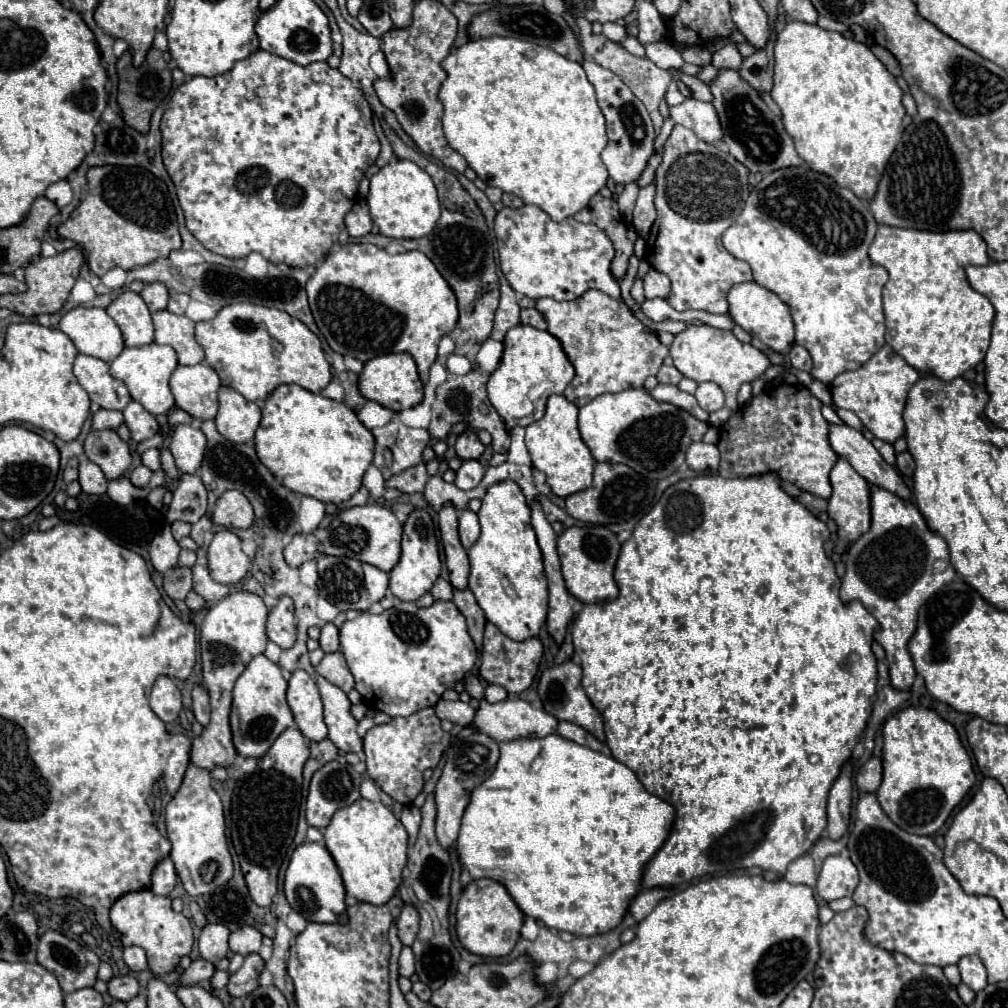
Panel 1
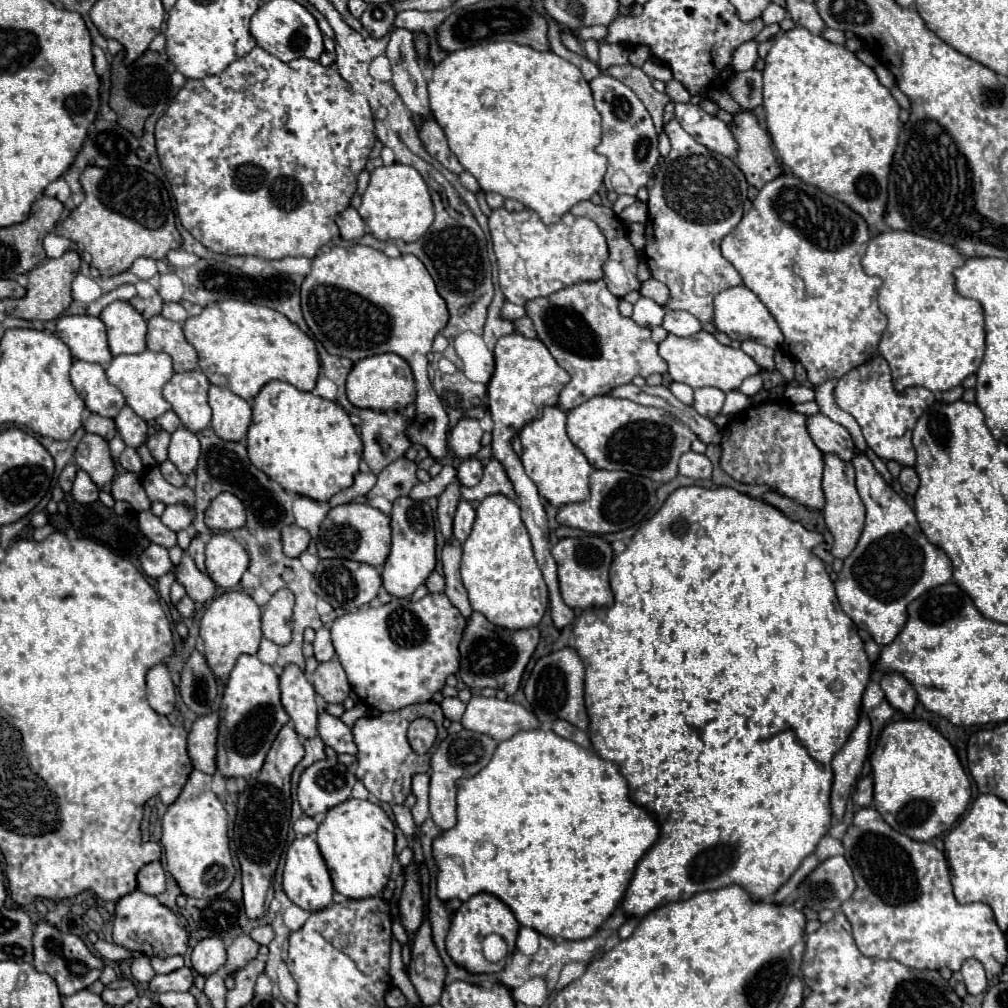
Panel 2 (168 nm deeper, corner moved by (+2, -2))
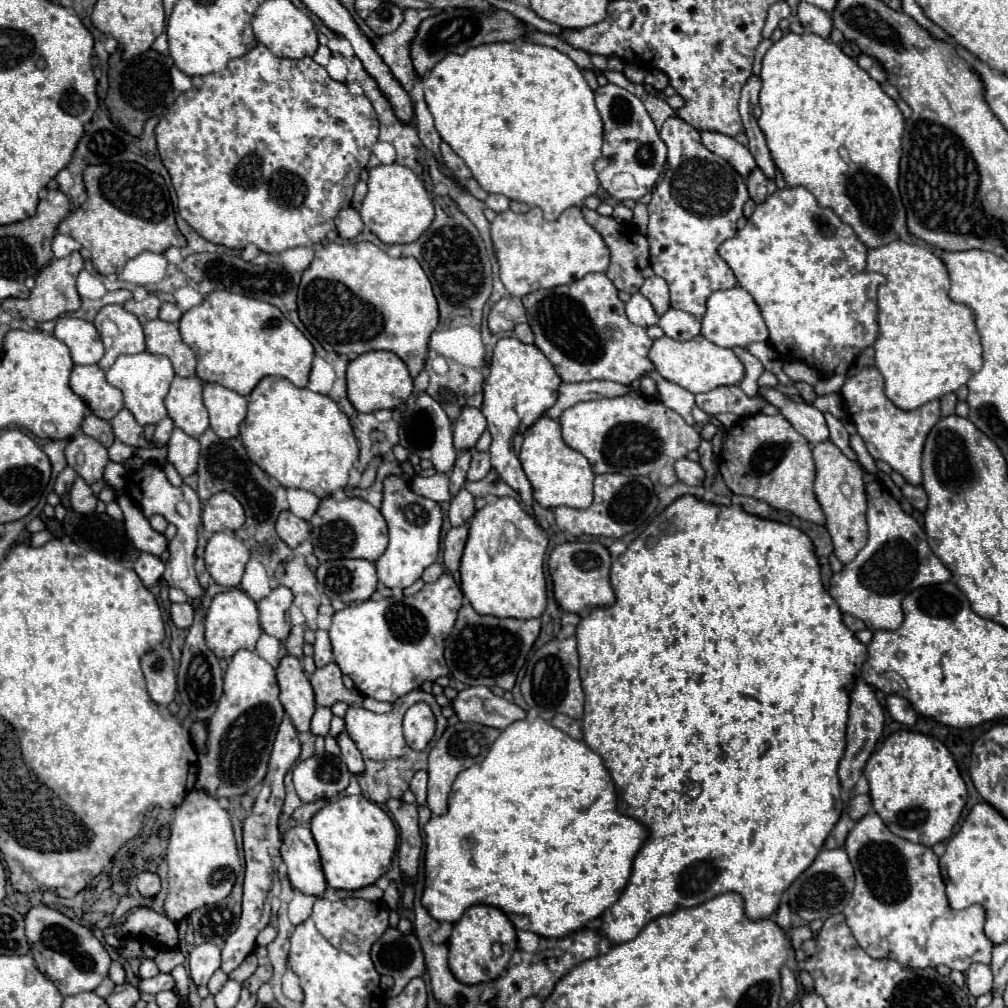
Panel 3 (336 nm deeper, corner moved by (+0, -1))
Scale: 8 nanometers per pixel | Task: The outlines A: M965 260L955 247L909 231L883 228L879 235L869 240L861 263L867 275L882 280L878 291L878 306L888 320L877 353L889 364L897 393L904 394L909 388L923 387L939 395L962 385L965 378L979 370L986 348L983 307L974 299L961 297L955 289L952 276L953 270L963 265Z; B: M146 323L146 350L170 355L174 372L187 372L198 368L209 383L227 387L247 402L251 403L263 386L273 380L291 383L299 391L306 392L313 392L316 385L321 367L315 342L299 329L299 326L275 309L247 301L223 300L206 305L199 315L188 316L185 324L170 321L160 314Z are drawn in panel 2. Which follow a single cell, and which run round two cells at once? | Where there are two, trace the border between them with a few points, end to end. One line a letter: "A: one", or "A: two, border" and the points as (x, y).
A: one
B: two, border (182, 324), (182, 333), (196, 353), (198, 367)

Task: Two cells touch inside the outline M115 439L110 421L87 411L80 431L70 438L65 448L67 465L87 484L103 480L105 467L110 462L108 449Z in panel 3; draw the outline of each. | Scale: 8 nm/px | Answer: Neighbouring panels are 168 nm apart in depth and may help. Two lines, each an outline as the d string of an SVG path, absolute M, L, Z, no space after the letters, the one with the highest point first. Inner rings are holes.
M88 411L80 426L80 431L83 431L86 436L91 436L94 440L101 442L105 449L109 449L116 439L110 421L103 420Z
M78 431L70 438L65 457L67 465L74 468L78 477L90 485L104 479L105 467L110 462L108 449L91 436L86 436L83 431Z

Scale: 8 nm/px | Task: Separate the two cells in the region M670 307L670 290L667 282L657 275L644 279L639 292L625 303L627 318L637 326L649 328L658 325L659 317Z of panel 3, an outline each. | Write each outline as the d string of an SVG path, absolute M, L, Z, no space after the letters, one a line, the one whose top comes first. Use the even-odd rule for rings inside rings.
M652 275L650 278L644 279L644 284L639 292L651 302L657 316L660 317L669 310L670 290L667 287L667 282L659 276Z
M640 292L631 295L631 299L625 303L625 311L632 324L643 328L658 325L659 316L655 313L651 302Z

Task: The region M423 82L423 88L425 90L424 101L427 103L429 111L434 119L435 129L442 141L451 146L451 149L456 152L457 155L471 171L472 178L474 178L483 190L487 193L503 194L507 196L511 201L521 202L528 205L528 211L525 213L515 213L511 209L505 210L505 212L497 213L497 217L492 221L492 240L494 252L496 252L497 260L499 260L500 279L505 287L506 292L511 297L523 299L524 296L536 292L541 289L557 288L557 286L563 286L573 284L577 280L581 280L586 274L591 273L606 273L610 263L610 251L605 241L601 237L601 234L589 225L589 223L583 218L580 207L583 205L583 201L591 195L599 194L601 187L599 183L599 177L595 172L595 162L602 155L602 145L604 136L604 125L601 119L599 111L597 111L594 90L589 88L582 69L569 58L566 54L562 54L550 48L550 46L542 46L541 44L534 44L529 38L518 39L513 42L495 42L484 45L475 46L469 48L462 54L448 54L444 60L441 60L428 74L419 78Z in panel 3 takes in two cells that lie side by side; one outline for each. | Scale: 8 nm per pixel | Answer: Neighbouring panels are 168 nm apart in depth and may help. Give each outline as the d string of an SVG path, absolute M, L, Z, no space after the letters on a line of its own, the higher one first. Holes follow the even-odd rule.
M529 38L518 39L513 42L495 42L469 48L462 54L448 54L444 60L441 60L428 74L419 78L423 82L425 90L424 101L427 103L429 111L434 119L435 129L442 141L451 146L451 149L471 171L474 178L483 190L487 193L503 194L511 201L521 202L528 207L539 207L544 215L544 220L552 222L557 220L560 214L567 208L573 206L581 207L583 201L591 195L599 194L601 187L599 177L595 172L595 162L602 155L602 145L604 136L604 125L599 111L597 111L594 90L589 88L582 69L569 58L566 54L562 54L550 48L550 46L542 46L534 44Z
M530 207L525 213L507 209L496 215L491 224L492 246L499 260L501 282L511 297L523 299L531 292L573 284L586 274L608 270L609 247L583 218L580 207L567 208L552 222L544 220L539 207Z

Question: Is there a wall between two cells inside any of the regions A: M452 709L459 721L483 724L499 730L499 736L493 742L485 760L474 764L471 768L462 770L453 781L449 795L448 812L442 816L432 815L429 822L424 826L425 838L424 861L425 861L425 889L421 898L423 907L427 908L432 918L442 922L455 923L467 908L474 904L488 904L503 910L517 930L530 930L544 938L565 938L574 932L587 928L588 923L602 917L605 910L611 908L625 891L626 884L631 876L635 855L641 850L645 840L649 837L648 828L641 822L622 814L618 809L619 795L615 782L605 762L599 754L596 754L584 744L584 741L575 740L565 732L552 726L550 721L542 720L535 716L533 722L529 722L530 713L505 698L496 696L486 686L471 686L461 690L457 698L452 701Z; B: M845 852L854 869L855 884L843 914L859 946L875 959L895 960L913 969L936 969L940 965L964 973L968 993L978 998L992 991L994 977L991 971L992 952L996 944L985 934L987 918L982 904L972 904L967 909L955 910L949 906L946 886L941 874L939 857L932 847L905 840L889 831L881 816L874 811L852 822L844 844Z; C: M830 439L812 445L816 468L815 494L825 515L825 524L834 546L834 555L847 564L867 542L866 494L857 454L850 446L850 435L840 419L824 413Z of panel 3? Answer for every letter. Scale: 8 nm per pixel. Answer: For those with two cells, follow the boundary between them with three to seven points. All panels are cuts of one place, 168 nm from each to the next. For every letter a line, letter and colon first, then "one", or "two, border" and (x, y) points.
A: two, border (528, 718), (513, 721), (500, 731)
B: two, border (989, 965), (982, 962), (973, 962), (964, 973)
C: two, border (830, 438), (850, 459), (857, 462)

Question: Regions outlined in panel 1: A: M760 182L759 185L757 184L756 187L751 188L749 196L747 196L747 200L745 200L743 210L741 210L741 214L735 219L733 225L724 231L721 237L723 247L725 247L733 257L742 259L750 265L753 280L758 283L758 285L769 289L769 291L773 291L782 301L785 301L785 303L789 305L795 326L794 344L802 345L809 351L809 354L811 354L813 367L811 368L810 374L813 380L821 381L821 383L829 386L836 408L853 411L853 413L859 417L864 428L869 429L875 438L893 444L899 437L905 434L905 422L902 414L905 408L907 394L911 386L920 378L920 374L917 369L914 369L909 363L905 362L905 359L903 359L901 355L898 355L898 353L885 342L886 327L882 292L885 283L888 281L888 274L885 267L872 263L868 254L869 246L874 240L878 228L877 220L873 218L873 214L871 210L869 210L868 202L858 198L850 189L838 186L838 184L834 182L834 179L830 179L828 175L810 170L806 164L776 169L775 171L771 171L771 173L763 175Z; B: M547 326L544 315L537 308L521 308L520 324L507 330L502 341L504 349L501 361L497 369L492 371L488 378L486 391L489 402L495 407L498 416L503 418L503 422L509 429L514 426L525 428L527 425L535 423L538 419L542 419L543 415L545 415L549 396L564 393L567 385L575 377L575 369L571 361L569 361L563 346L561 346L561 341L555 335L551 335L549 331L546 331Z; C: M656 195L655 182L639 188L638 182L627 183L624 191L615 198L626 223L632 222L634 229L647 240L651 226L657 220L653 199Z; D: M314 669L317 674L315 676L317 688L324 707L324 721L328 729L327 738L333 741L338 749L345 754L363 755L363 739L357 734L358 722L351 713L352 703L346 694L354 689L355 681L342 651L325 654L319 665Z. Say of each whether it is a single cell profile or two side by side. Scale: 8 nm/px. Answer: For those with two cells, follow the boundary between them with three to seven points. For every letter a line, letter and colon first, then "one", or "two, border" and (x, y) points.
A: two, border (885, 344), (854, 370), (844, 370), (841, 372), (829, 386)
B: two, border (520, 324), (524, 323), (545, 330)
C: two, border (640, 188), (631, 214), (632, 221)
D: two, border (317, 675), (324, 676), (330, 682), (336, 684), (345, 694)

